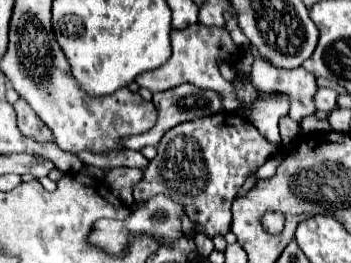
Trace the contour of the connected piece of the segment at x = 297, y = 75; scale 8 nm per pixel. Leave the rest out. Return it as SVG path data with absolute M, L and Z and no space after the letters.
M256 59L251 67L251 81L257 85L257 89L265 91L279 91L289 97L291 109L289 117L299 121L303 115L311 115L317 111L313 95L317 93L317 79L307 73L303 67L297 67L293 71L285 69L273 69L270 63L262 59Z

